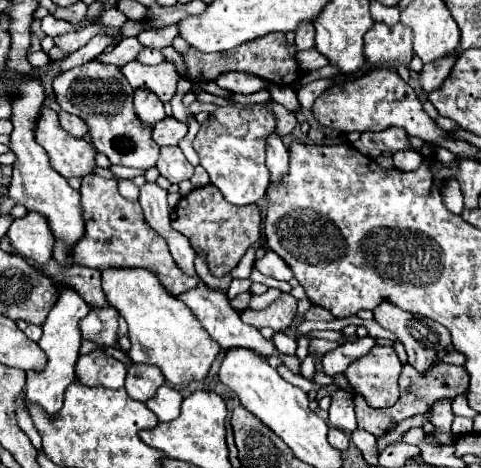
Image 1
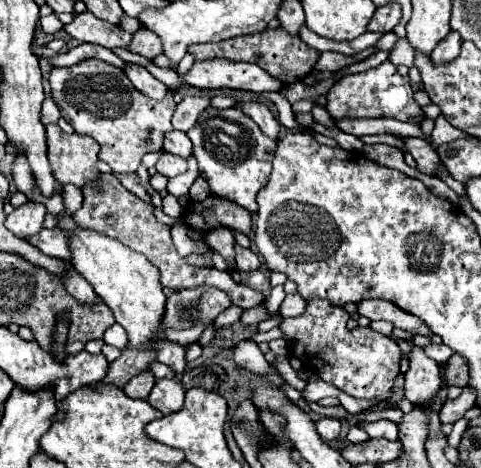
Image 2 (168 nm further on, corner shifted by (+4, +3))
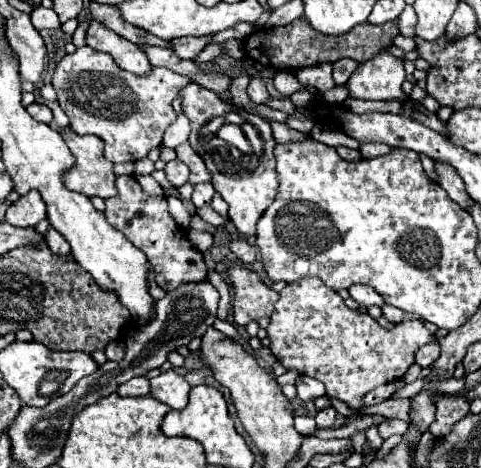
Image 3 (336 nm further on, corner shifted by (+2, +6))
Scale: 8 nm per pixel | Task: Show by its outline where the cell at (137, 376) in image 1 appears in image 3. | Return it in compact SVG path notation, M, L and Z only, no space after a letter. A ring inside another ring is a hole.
M133 377L129 383L123 383L117 389L117 395L121 395L121 397L141 397L141 395L149 395L149 381L145 377Z

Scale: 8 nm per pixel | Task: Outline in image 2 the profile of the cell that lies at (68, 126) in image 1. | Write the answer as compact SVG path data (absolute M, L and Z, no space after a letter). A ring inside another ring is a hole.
M45 100L43 102L43 110L41 110L41 122L43 124L57 124L57 120L61 118L61 112L57 108L57 104L53 100Z

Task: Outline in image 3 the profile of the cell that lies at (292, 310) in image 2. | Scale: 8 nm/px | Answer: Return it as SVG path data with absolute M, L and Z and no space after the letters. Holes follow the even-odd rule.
M233 265L227 269L227 279L235 293L231 303L235 325L245 327L247 323L269 317L273 313L277 293L269 289L253 269Z

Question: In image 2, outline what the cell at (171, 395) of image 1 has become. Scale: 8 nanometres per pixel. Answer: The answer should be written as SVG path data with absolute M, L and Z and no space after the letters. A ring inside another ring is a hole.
M163 378L163 380L155 382L147 402L153 408L157 408L161 414L173 414L183 408L183 398L185 398L185 390L183 390L181 382Z

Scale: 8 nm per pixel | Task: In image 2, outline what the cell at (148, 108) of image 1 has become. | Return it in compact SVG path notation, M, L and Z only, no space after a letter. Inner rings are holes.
M129 64L125 68L125 74L127 78L133 82L133 86L143 92L143 96L147 98L153 98L153 100L163 100L167 94L169 94L169 88L159 82L157 78L153 78L143 66L137 66L137 64Z

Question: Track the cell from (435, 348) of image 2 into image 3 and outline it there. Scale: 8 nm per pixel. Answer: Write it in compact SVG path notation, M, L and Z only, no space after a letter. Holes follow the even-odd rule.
M319 277L287 283L287 287L279 291L267 337L271 341L271 353L287 371L297 369L301 375L319 379L329 397L343 401L355 411L363 407L365 393L383 383L403 379L417 349L433 341L433 335L419 319L383 329L369 313L349 309Z

